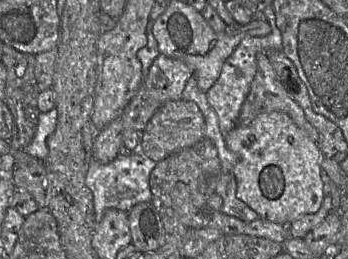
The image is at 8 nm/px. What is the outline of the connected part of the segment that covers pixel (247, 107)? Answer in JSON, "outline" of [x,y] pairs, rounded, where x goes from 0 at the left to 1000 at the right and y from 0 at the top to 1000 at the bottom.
{"outline":[[[744,201],[736,282],[693,413],[681,483],[710,486],[744,440],[787,429],[825,440],[868,510],[911,552],[911,498],[879,459],[868,417],[828,367],[764,205]]]}

